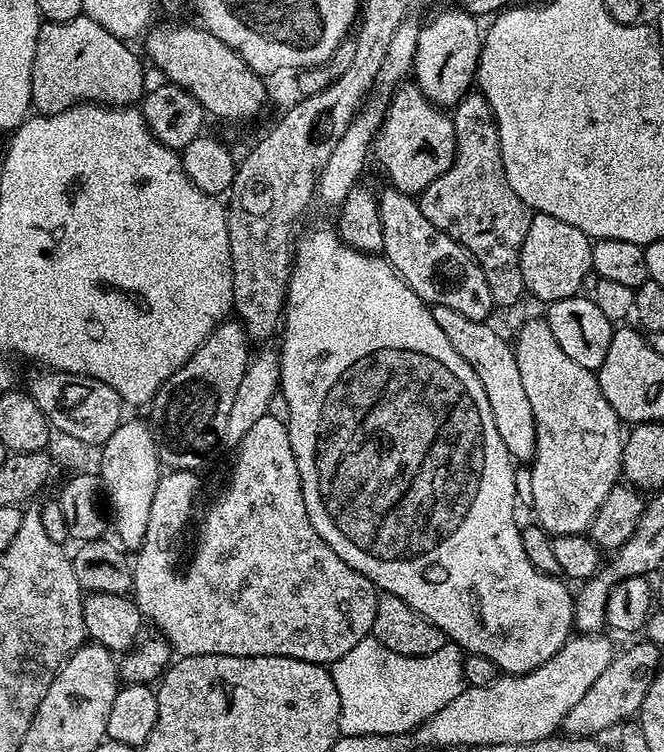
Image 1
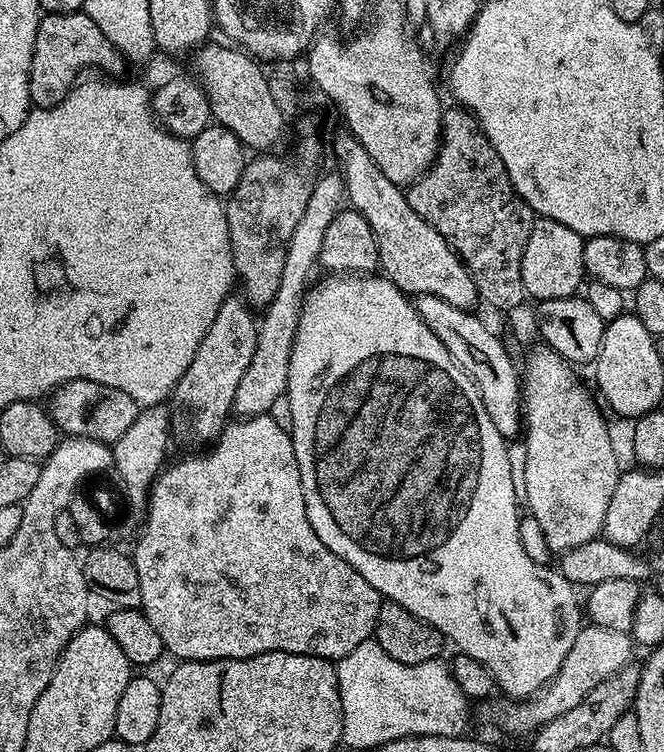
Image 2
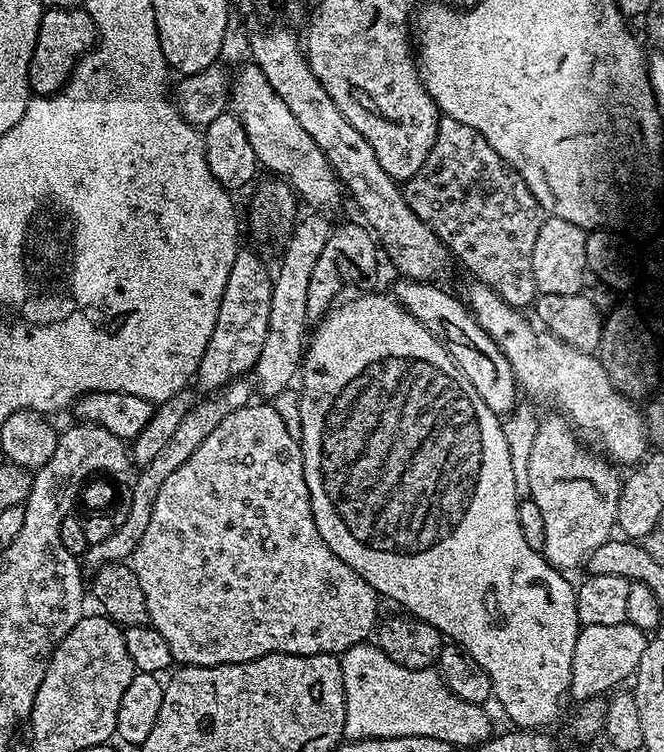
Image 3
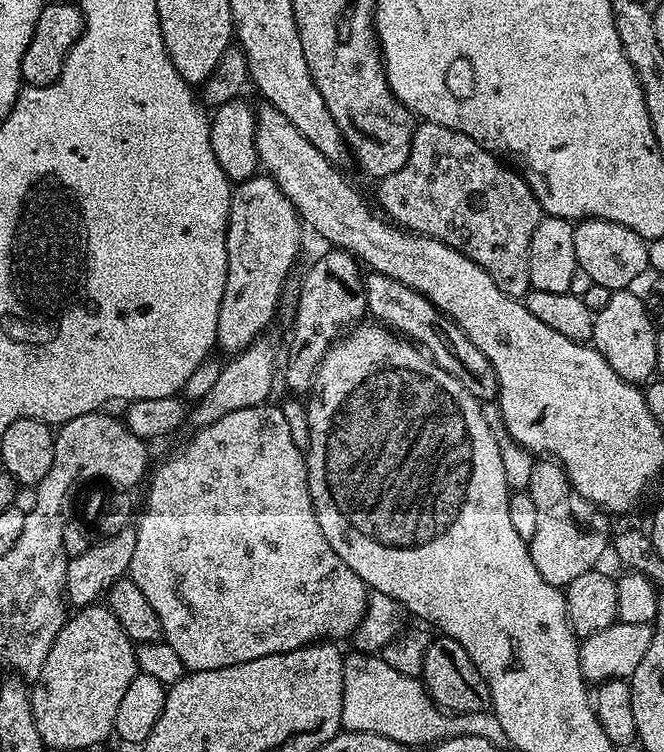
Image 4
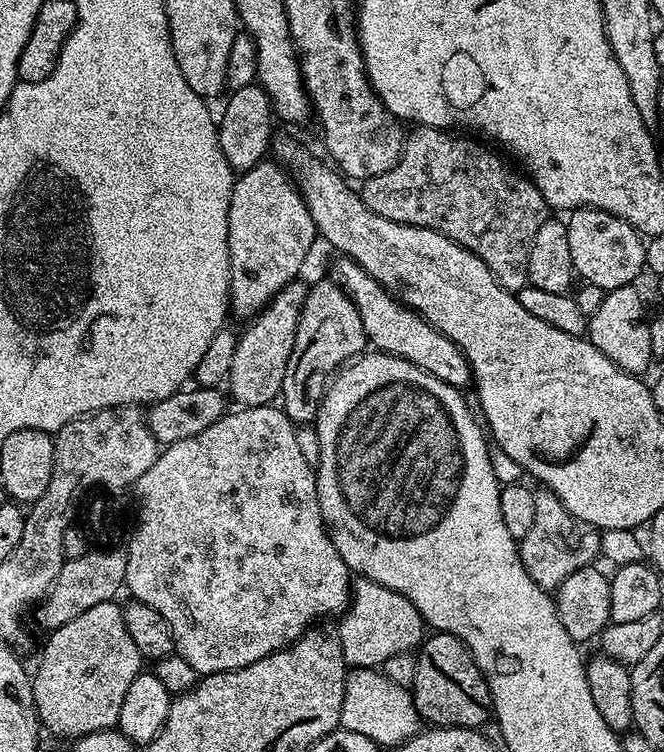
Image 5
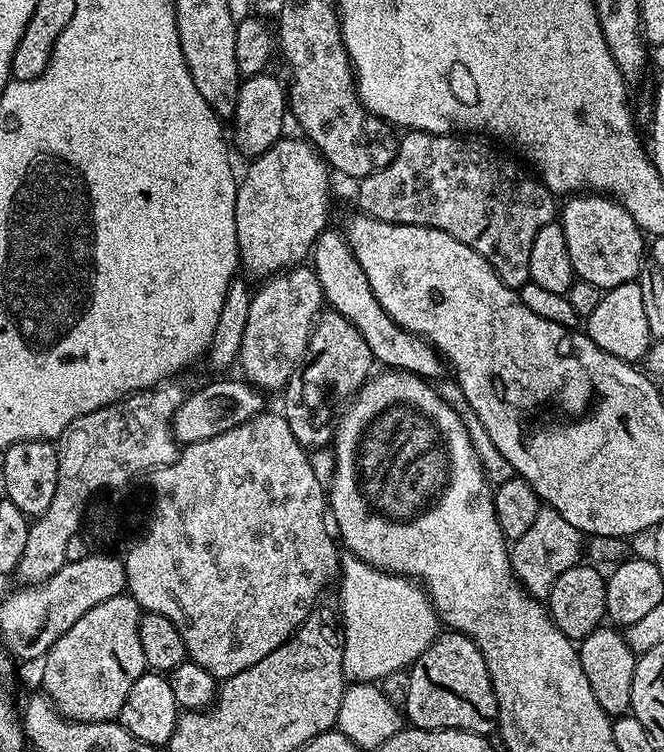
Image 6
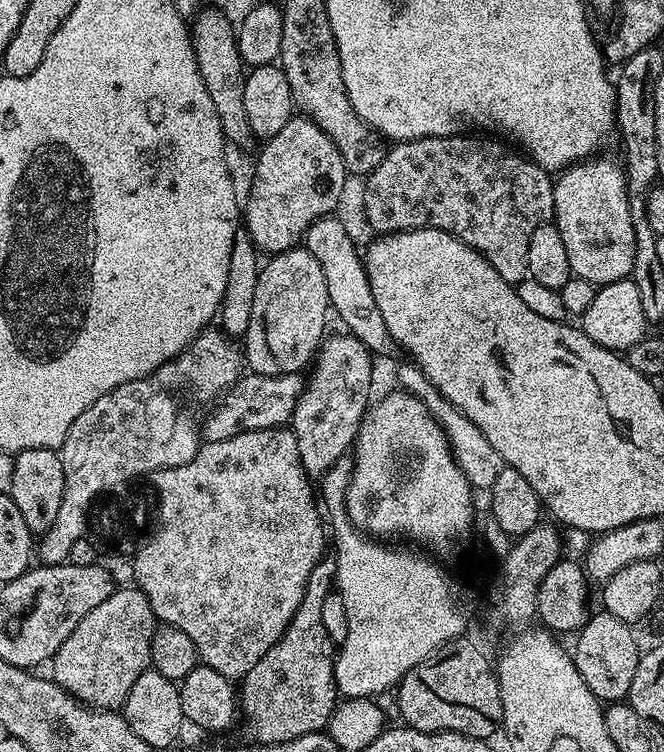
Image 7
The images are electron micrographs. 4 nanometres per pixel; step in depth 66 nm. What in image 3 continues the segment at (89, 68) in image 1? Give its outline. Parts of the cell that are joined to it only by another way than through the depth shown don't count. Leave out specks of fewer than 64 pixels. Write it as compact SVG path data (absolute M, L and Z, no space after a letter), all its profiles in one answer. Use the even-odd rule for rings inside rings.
M83 7L49 8L40 19L34 54L28 67L28 86L37 96L53 96L68 83L81 56L97 43L96 24Z

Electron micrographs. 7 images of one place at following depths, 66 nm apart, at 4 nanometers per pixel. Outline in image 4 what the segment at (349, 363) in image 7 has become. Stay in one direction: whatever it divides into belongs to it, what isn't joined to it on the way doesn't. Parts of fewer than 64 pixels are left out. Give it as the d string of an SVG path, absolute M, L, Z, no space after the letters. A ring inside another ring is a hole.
M333 247L328 251L332 252L313 262L312 269L300 284L300 297L296 300L296 325L292 328L292 341L288 344L288 361L282 364L282 380L288 383L292 391L289 393L292 394L304 394L300 392L307 393L313 387L324 355L331 350L341 333L351 329L354 322L365 319L368 310L364 276L356 257L343 248Z

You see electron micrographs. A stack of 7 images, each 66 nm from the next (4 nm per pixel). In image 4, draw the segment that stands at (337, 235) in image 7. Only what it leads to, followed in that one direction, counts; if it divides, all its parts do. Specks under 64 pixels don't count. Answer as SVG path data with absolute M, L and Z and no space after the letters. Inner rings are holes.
M369 271L364 276L364 293L368 303L367 315L373 321L401 335L406 340L424 349L432 361L442 370L449 372L470 394L481 402L495 401L498 396L496 375L482 350L470 342L470 338L449 316L439 312L418 290L398 282L381 272Z

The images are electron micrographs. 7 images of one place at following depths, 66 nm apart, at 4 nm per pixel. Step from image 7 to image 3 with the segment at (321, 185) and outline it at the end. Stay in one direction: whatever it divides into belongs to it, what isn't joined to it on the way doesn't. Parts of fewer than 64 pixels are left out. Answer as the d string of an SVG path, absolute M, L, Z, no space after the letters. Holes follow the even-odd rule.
M241 247L234 258L234 266L230 266L230 278L226 278L226 290L222 290L222 302L218 306L218 318L214 322L214 330L210 334L210 342L206 342L206 352L202 354L202 362L194 377L195 383L201 384L205 393L211 394L217 388L223 388L231 380L247 377L258 362L262 344L266 340L267 326L270 317L270 298L273 273L268 273L264 260L256 252Z

